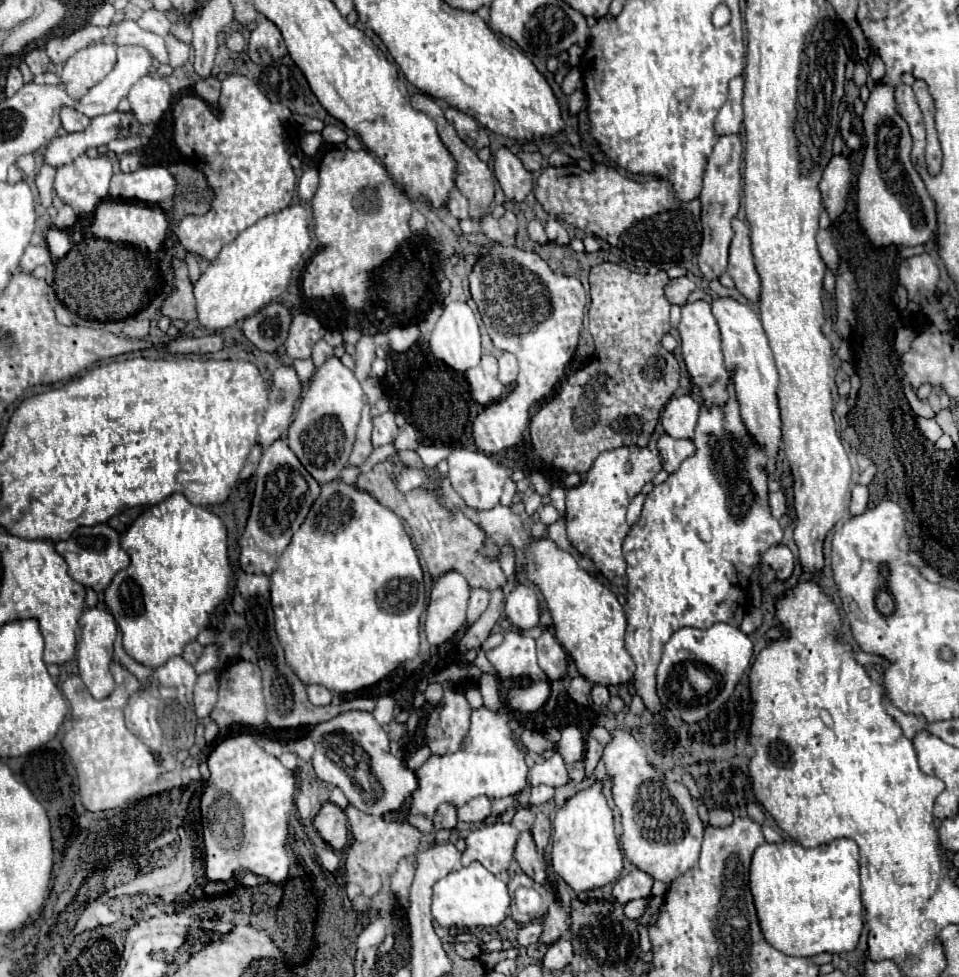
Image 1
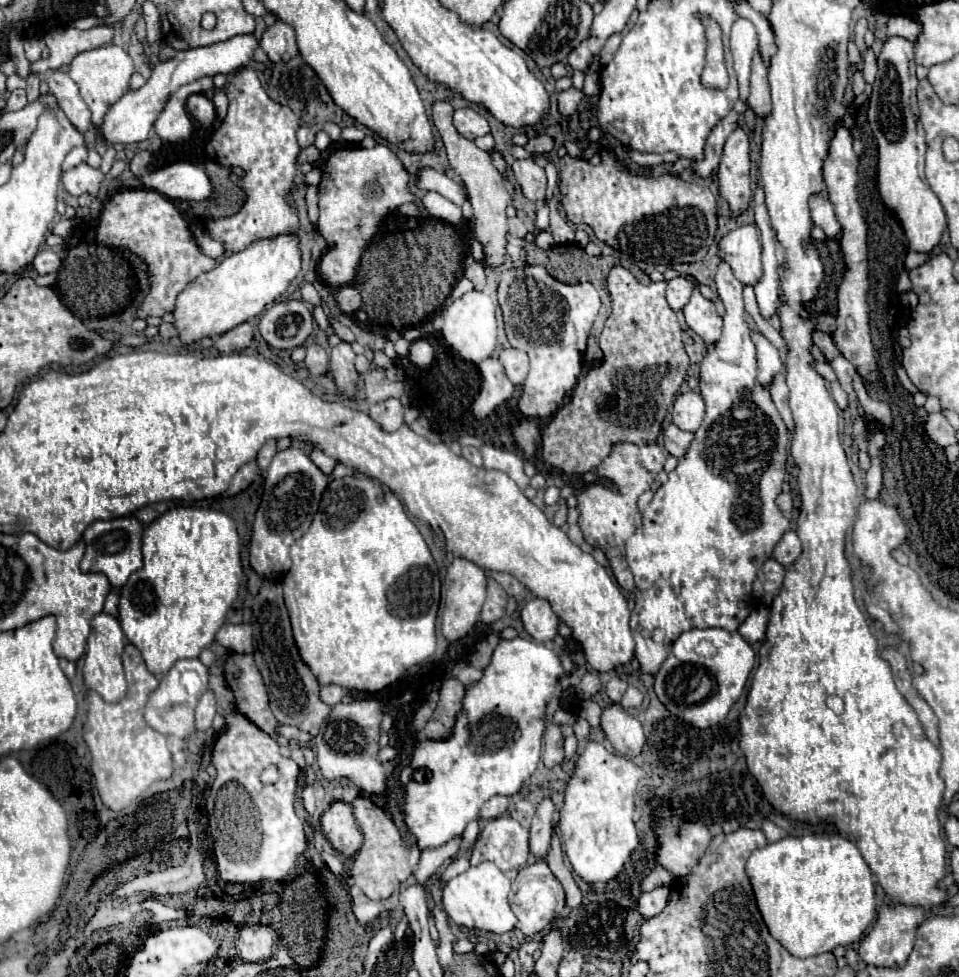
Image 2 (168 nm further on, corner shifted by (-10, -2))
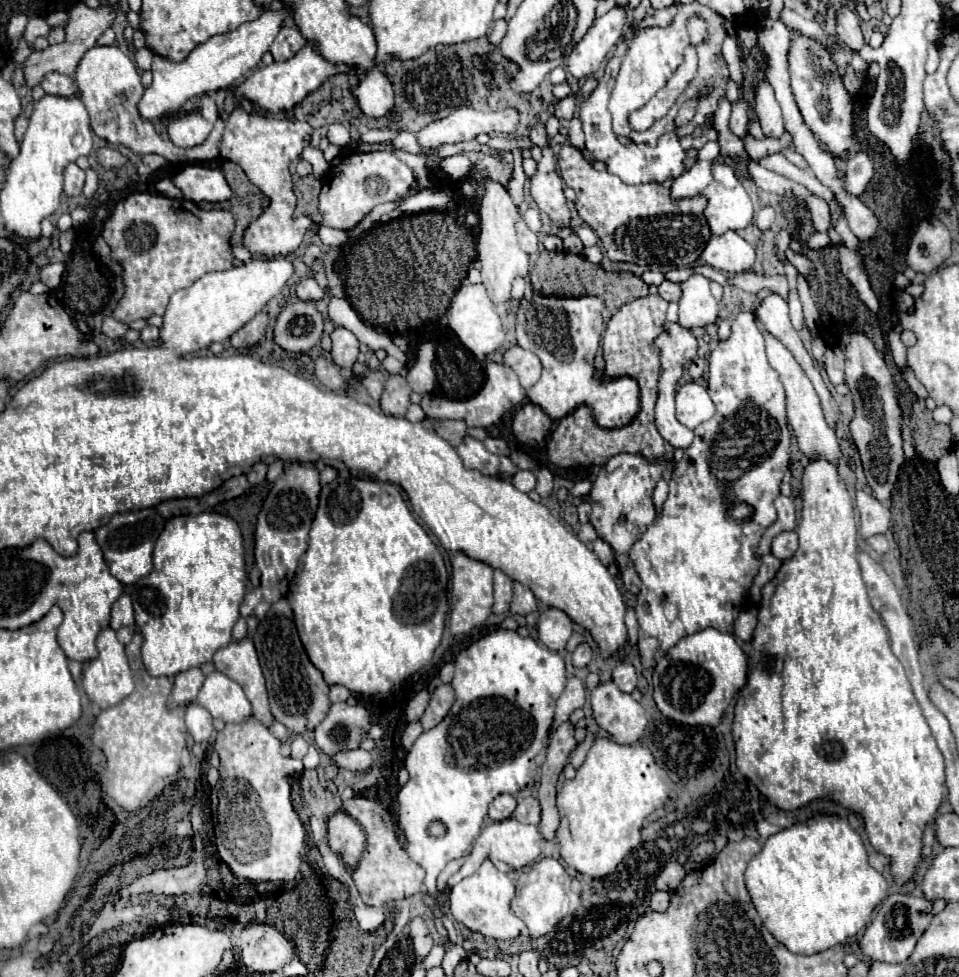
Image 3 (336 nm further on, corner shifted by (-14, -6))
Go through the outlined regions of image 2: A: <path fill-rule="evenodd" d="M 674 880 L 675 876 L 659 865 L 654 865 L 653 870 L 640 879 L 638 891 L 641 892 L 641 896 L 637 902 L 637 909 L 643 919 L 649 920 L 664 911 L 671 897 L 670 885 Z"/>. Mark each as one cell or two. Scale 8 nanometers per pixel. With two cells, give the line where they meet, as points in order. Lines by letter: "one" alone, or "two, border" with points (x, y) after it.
A: two, border (669, 886), (659, 886), (641, 893)

